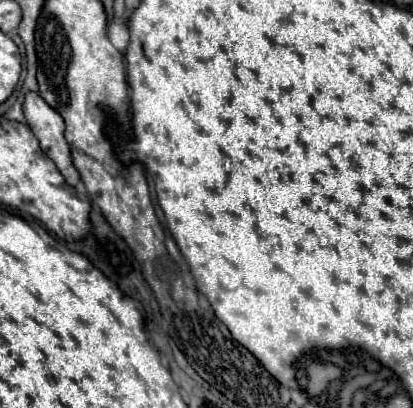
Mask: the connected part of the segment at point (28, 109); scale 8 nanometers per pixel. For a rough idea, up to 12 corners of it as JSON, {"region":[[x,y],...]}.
{"region":[[34,91],[22,107],[42,151],[74,187],[80,173],[64,119]]}

